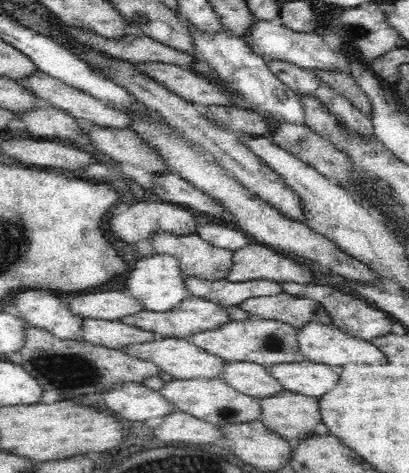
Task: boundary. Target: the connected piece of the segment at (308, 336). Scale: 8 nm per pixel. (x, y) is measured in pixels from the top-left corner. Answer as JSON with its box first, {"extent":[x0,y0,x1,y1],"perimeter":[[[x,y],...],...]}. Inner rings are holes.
{"extent":[298,322,386,368],"perimeter":[[[311,322],[298,329],[298,343],[304,361],[315,361],[316,364],[328,364],[341,368],[345,364],[386,364],[384,353],[380,352],[371,341],[362,340],[357,336],[336,328],[333,324]]]}

